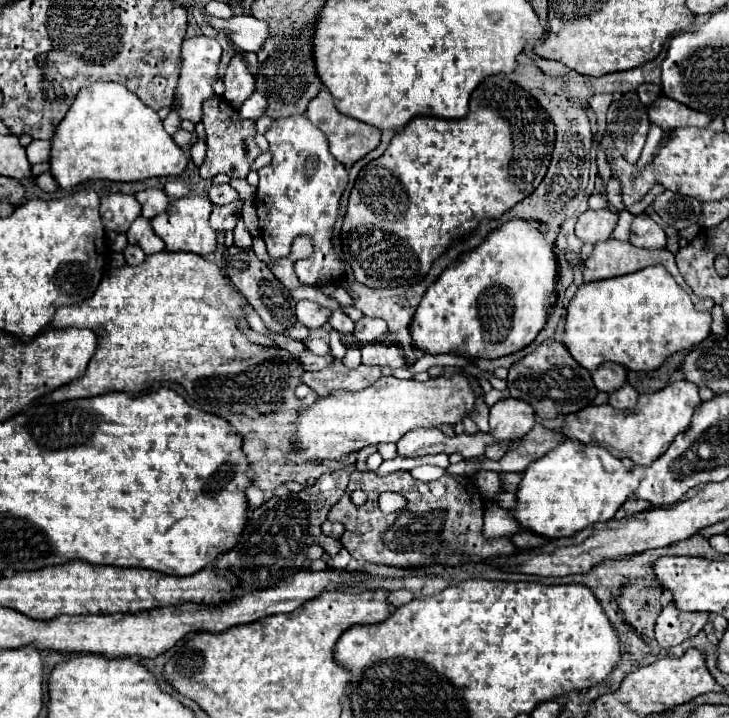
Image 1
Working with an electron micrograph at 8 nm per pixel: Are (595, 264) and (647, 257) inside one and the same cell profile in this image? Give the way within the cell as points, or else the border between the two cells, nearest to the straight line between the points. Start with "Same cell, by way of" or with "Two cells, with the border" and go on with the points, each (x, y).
Same cell, by way of (621, 251)

